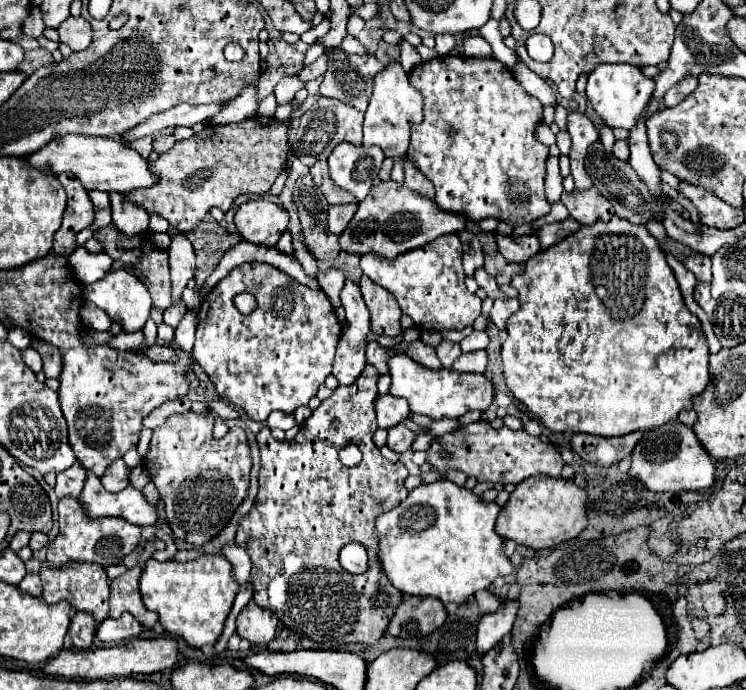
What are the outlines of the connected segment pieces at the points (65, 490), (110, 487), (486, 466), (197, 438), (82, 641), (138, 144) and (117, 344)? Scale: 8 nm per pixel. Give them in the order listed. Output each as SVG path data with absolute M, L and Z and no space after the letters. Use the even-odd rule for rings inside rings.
M75 461L69 469L65 469L57 475L57 485L55 485L57 497L59 499L61 497L79 497L83 483L85 483L85 477L87 477L87 473L85 473L83 465L79 465Z
M123 459L113 461L111 467L107 469L107 473L101 479L103 481L103 487L107 491L121 491L121 489L125 489L129 485L127 483L127 475L129 475L129 469L127 469L125 461Z
M477 421L471 425L459 427L453 433L447 433L447 435L433 439L431 447L425 453L427 453L427 463L431 465L433 471L437 471L441 475L449 469L463 471L467 477L475 477L477 483L489 481L489 483L513 483L513 485L517 485L531 475L559 477L561 469L563 469L563 459L551 443L547 443L547 441L541 443L539 437L531 437L523 429L511 431L507 427L501 427L495 431L485 421ZM443 449L451 453L451 459L439 457L439 453Z
M189 409L171 415L165 425L153 431L149 451L143 457L143 467L165 505L167 525L177 539L191 545L205 545L215 539L249 491L249 471L253 461L245 431L235 425L225 437L215 439L213 423L211 411L195 413Z
M75 613L75 617L71 619L71 627L69 627L69 635L73 639L73 647L75 649L87 649L93 643L97 631L97 623L89 613Z
M143 137L143 139L139 139L139 141L131 141L131 143L125 141L125 145L131 145L135 151L139 151L139 155L143 155L143 159L147 159L149 153L153 151L152 137Z
M119 333L109 341L111 349L119 349L119 351L137 351L143 345L143 333Z

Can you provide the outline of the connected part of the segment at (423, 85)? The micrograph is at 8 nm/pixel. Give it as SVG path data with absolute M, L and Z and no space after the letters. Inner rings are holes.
M445 55L445 57L435 57L431 61L425 61L425 63L417 65L415 69L411 69L409 81L423 95L423 115L425 115L425 119L423 119L421 125L417 125L417 133L411 133L411 145L409 145L409 151L407 151L407 159L435 185L435 191L437 191L435 193L435 203L443 211L465 215L469 221L475 221L475 223L479 223L487 217L495 217L495 219L505 221L513 227L523 225L523 223L533 223L533 221L537 221L539 217L543 217L551 211L551 205L549 205L549 201L545 197L545 189L543 189L545 161L549 157L549 149L535 139L535 127L543 119L543 107L535 97L531 97L529 93L523 91L523 87L517 83L517 79L511 75L511 71L503 63L499 63L497 59L469 59L469 57ZM449 129L455 129L455 135L449 135Z

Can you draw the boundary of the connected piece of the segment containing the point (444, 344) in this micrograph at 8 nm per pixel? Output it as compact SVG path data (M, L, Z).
M441 341L435 349L437 349L437 355L439 355L439 359L441 359L445 369L451 369L453 361L463 353L459 343L451 343L451 341Z

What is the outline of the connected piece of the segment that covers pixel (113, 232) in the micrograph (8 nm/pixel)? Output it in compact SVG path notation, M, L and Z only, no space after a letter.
M107 225L95 231L95 239L103 245L103 251L111 257L111 259L119 259L123 261L123 267L145 283L145 287L151 293L153 305L161 311L165 311L171 305L171 281L169 281L169 253L163 249L157 249L153 245L153 241L149 239L149 235L133 235L127 237L123 235L115 225Z

